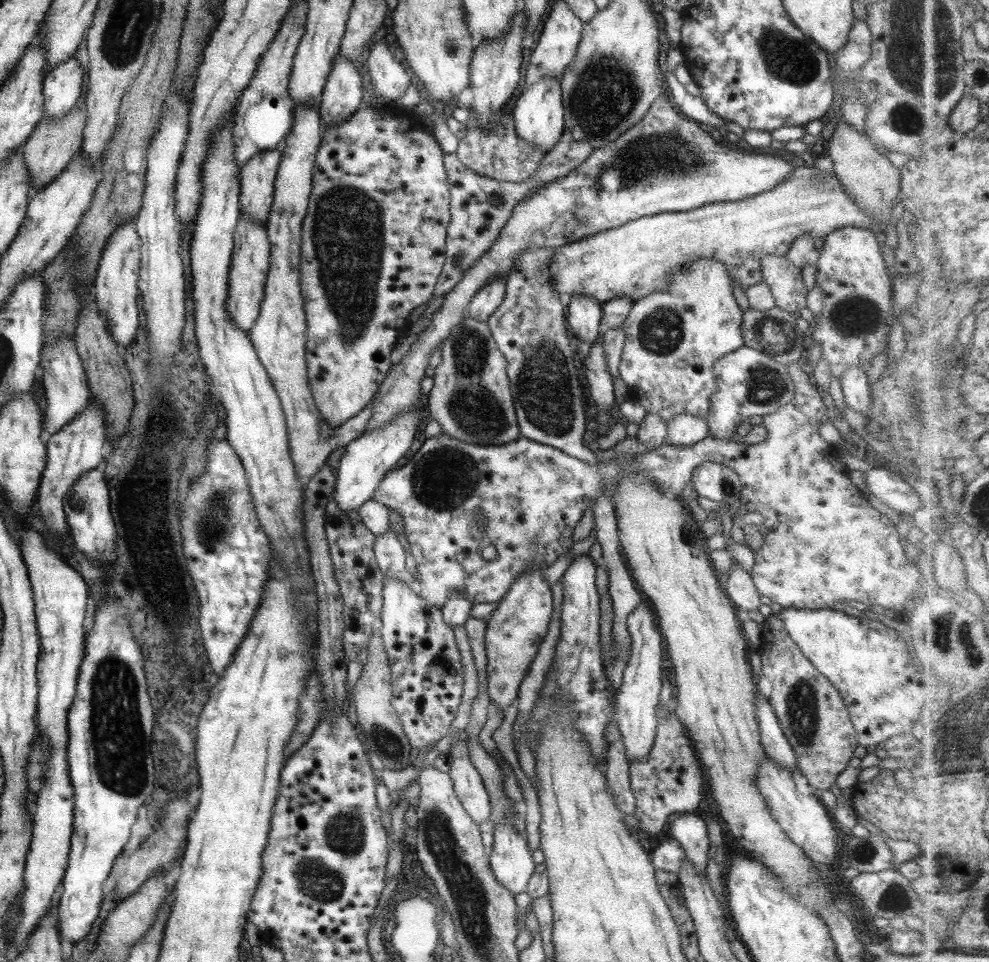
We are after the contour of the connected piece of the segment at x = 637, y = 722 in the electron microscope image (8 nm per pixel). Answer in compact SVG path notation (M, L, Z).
M641 597L640 604L627 615L627 632L631 637L630 655L622 671L621 683L616 690L614 720L619 724L621 742L629 763L643 760L651 750L657 730L658 694L661 686L661 639L656 617L647 600Z

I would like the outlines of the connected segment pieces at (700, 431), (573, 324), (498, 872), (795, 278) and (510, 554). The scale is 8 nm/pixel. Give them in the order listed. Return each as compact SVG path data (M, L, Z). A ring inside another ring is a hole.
M677 414L666 422L664 442L673 446L689 446L708 436L705 416L699 414Z
M571 294L566 298L568 306L565 308L566 319L571 332L580 342L593 344L597 340L601 307L587 294Z
M512 816L503 819L503 822L494 824L492 831L493 842L488 851L488 864L495 880L511 894L525 892L529 876L533 874L536 864L532 861L532 852L527 848L527 840L512 826Z
M763 256L761 262L759 262L759 269L761 269L761 280L768 286L773 295L775 307L791 315L798 316L799 310L806 307L805 296L808 290L803 285L797 266L791 264L783 256Z
M437 436L437 438L427 438L421 444L420 448L411 456L411 459L399 469L387 471L383 475L383 480L379 481L379 485L375 487L371 499L375 502L380 502L383 506L391 508L393 512L397 512L401 516L403 522L403 531L409 546L409 552L415 559L418 578L415 579L414 588L418 598L421 598L425 603L431 607L441 609L449 596L454 593L461 594L471 605L479 603L492 603L503 599L507 593L508 587L513 583L513 579L518 578L519 574L531 569L532 567L539 567L540 565L550 566L563 553L568 552L572 546L571 536L573 534L573 527L577 526L577 522L587 504L595 504L595 498L599 494L603 494L607 500L613 503L615 500L615 478L619 476L621 465L617 461L601 460L597 465L589 466L586 462L581 462L576 458L563 454L560 450L545 446L543 443L533 442L521 436L511 442L505 442L501 446L477 446L475 444L465 444L460 440L455 440L451 436ZM493 546L495 548L495 558L493 560L483 560L481 557L481 550Z

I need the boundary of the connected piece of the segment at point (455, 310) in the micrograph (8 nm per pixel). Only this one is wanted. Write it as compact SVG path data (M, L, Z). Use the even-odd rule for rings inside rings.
M660 95L651 104L648 112L631 126L631 129L624 131L614 142L609 142L603 149L592 150L589 157L575 166L563 176L548 182L539 187L527 200L519 201L514 207L503 226L499 231L493 244L463 273L459 282L452 286L452 289L443 297L443 303L431 317L430 325L417 337L417 341L411 344L409 354L401 357L397 364L392 365L375 396L370 400L371 417L365 424L364 432L375 430L383 424L389 424L399 412L411 410L418 404L422 397L419 391L419 382L425 376L424 370L428 366L431 350L438 350L443 338L449 334L451 326L463 320L465 314L463 308L479 290L479 286L485 286L491 276L507 276L507 270L511 268L511 262L515 262L515 256L527 246L531 248L555 248L570 242L576 242L581 238L589 237L603 230L613 229L622 226L624 223L653 216L660 213L687 212L700 206L715 202L735 202L755 196L785 181L785 177L795 170L789 162L775 156L763 154L744 154L742 150L733 151L723 148L714 138L709 138L697 123L687 119L677 108L673 108L664 95Z

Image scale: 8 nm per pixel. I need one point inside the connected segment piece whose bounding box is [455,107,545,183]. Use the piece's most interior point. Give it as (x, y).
(499, 154)

